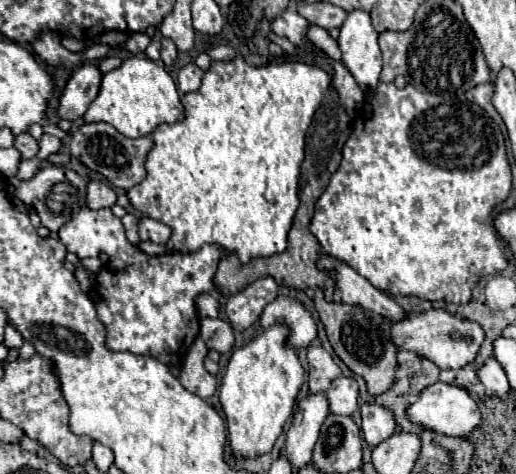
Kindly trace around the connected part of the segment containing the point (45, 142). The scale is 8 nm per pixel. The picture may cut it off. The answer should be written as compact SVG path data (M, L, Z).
M44 134L44 136L42 136L42 140L40 140L40 152L38 152L38 160L46 160L50 154L58 152L58 148L60 148L60 138Z

